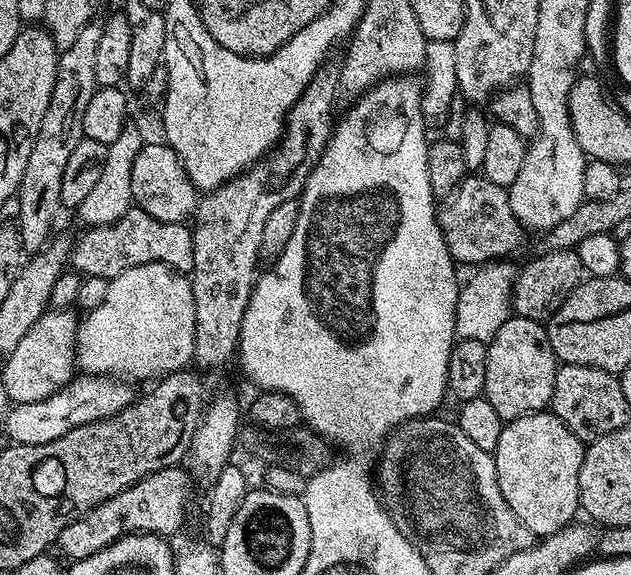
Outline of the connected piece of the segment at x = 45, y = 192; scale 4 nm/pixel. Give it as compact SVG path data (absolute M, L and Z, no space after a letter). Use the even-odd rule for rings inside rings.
M101 21L90 22L80 32L80 36L76 36L76 41L67 50L59 53L56 84L52 88L52 100L48 100L48 112L44 112L44 120L40 120L40 132L32 144L32 152L28 156L28 165L24 168L24 176L20 180L16 195L16 203L18 202L16 225L20 232L23 251L37 252L41 250L55 233L54 217L57 216L58 210L63 209L60 200L60 180L64 177L64 167L68 164L72 151L75 150L76 144L80 144L80 140L83 138L82 117L88 108L88 100L92 100L94 91L99 87L96 80L96 48L100 48L101 31Z

